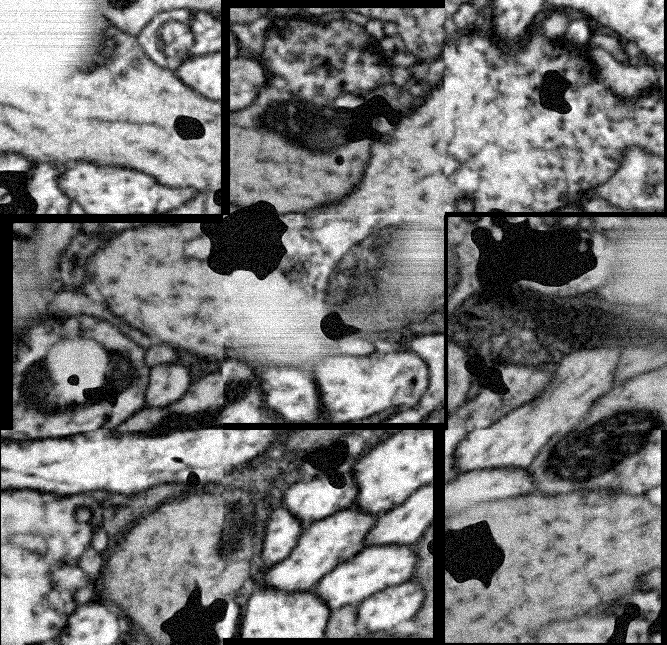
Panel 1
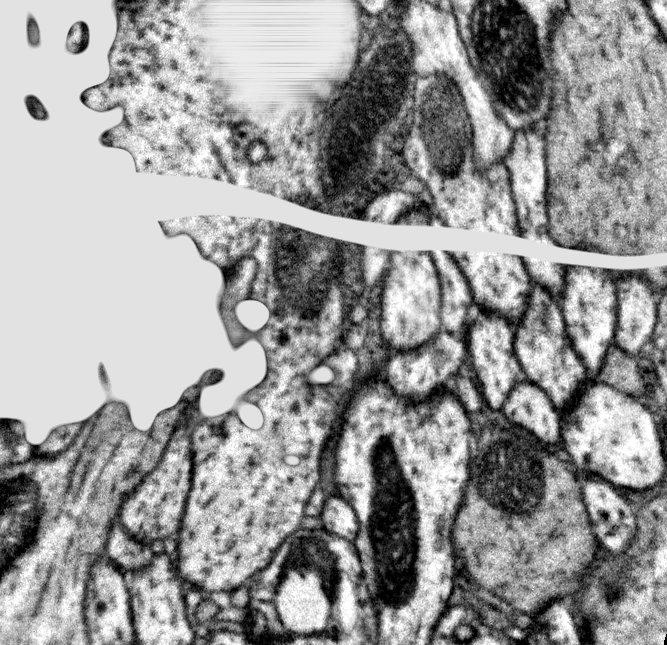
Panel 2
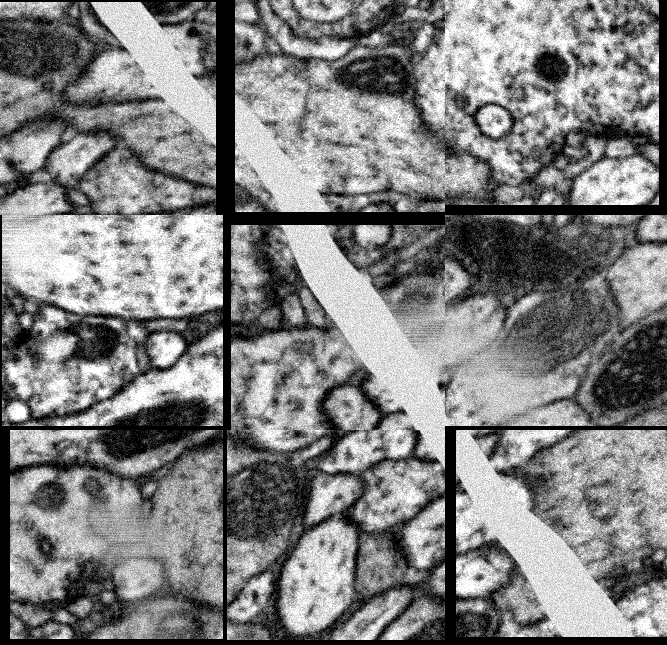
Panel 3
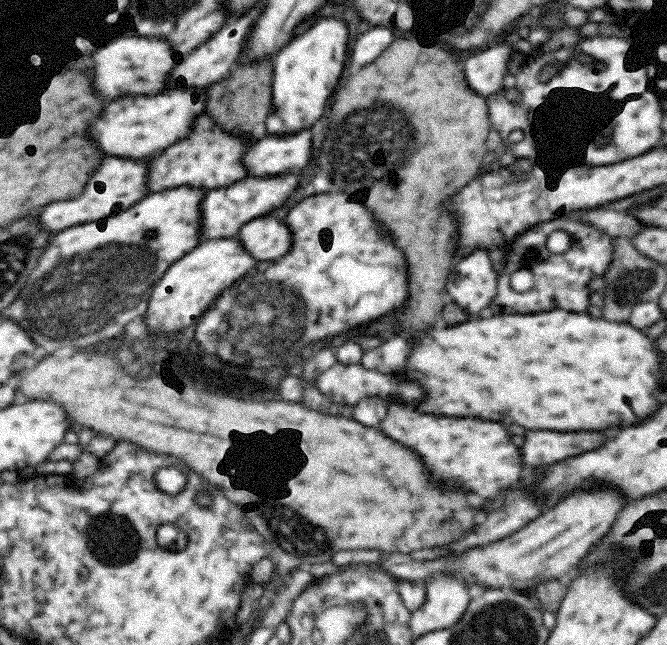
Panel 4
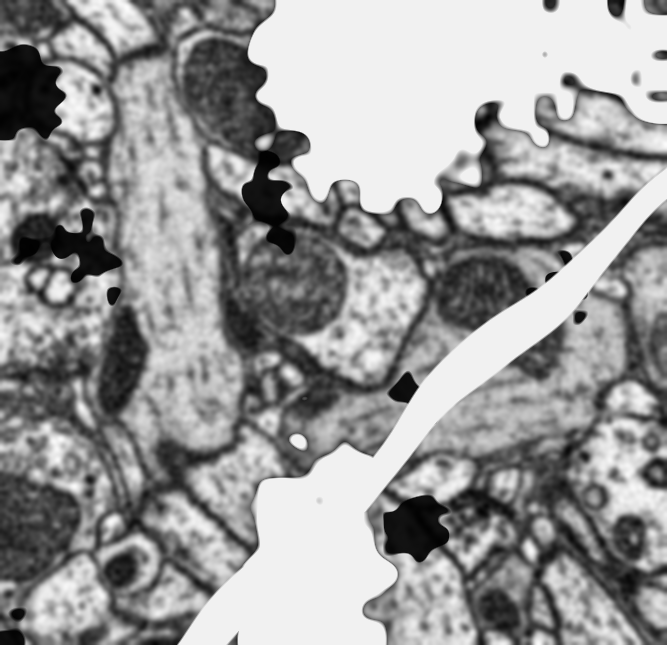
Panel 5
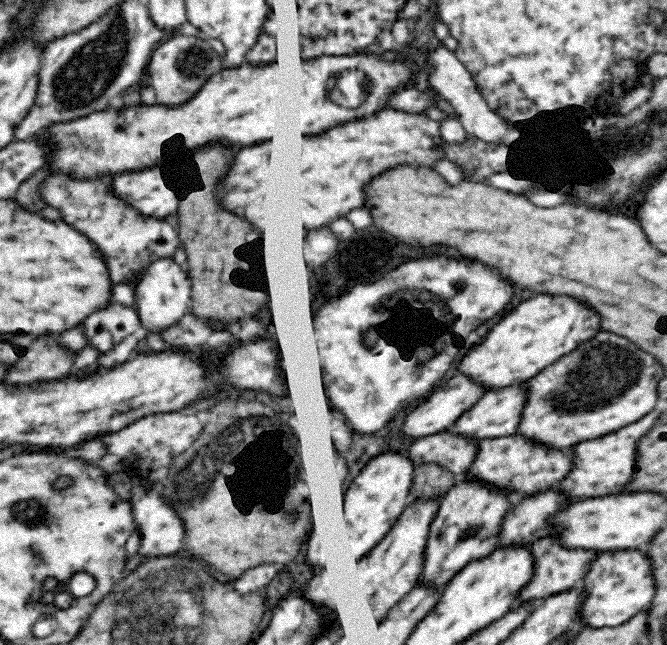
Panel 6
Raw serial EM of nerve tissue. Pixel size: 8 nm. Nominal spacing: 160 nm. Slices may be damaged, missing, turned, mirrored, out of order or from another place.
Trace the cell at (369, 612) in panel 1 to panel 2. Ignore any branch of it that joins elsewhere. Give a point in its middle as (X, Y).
(636, 315)

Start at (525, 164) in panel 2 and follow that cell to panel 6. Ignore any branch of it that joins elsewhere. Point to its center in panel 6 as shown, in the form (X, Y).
(605, 466)

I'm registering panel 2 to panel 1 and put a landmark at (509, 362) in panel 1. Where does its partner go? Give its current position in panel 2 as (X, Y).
(412, 147)

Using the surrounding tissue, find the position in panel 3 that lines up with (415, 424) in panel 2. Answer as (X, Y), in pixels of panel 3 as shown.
(278, 417)

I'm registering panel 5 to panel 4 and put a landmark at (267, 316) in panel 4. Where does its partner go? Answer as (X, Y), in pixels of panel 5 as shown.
(304, 283)

